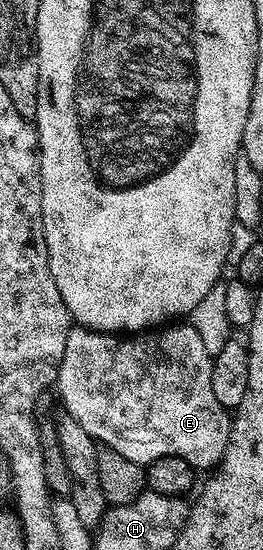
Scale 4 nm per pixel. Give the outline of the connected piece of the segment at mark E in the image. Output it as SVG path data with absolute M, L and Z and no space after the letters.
M175 321L170 325L164 325L142 333L91 331L87 327L72 326L71 332L65 337L65 357L61 357L59 378L57 380L59 399L63 402L62 410L71 415L73 421L77 421L77 425L81 425L81 429L85 429L85 433L89 433L89 437L94 439L96 444L113 448L117 453L121 453L121 457L125 457L129 461L137 461L146 465L157 461L161 457L172 455L189 461L189 465L200 472L210 472L218 467L219 462L223 460L223 454L231 440L232 421L228 408L223 407L221 401L217 401L217 397L213 394L212 358L209 349L205 349L205 344L202 343L201 337L197 334L197 329L193 329L190 322L187 321Z

